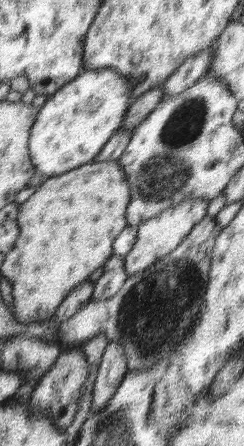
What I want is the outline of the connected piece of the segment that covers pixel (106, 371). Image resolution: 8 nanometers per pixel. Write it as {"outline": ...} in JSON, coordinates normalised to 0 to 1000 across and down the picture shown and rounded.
{"outline":[[[447,765],[426,780],[410,807],[410,827],[402,827],[402,841],[385,857],[377,913],[365,930],[410,922],[418,913],[434,913],[434,904],[451,899],[467,879],[500,859],[500,850],[525,836],[520,807],[496,769]]]}

